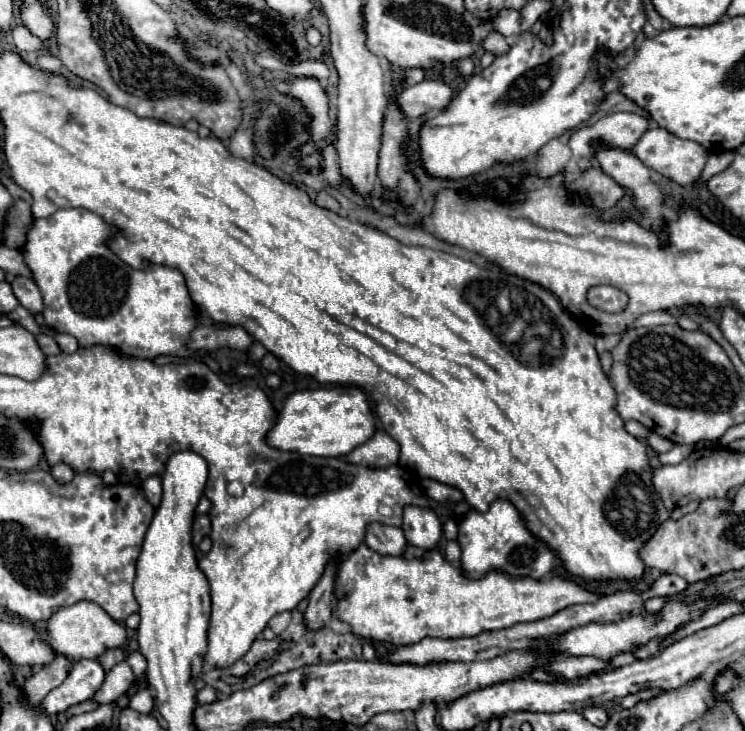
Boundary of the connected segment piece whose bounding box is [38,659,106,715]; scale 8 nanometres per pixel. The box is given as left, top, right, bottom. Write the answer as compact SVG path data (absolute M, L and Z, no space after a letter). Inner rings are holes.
M82 659L74 665L74 669L70 671L70 677L66 677L62 685L52 689L42 699L38 709L42 709L46 715L56 715L66 711L72 705L88 701L94 695L94 691L100 689L100 685L104 683L104 677L106 673L98 661Z

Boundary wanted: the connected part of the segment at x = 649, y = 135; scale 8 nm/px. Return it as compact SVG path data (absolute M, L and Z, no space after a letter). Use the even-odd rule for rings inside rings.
M654 127L654 129L648 129L642 139L636 143L634 147L634 155L644 161L644 165L652 167L654 171L666 175L666 177L672 177L676 183L680 185L688 185L692 181L698 179L698 175L702 173L704 165L706 165L706 159L708 159L708 151L698 143L694 141L686 141L686 139L680 139L676 135L672 135L668 129L662 129L662 127Z

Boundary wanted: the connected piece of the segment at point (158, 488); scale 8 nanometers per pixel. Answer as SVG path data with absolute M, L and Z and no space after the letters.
M158 475L146 477L146 479L142 481L142 489L144 489L146 499L148 499L154 507L158 507L160 497L162 497L162 481L160 481L160 477L158 477Z

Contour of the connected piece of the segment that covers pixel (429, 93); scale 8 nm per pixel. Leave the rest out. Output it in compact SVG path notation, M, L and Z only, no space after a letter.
M422 81L404 89L396 101L400 103L402 111L414 119L420 115L438 115L446 105L450 105L450 97L454 95L452 87L444 81Z

